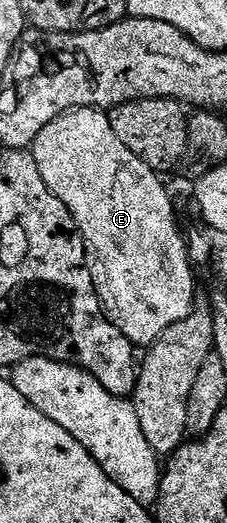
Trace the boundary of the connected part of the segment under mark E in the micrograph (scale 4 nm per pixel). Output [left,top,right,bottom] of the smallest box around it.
[30,106,197,347]

